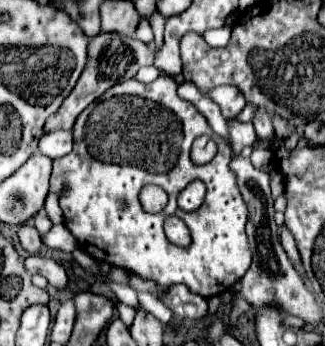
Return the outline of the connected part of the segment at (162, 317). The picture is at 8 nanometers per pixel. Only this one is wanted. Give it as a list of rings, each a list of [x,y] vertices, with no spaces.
[[[140,291],[140,293],[138,293],[138,301],[140,301],[140,305],[144,307],[144,311],[150,313],[152,317],[156,317],[162,325],[166,325],[166,323],[172,319],[172,311],[170,311],[162,301],[158,301],[152,293]]]

